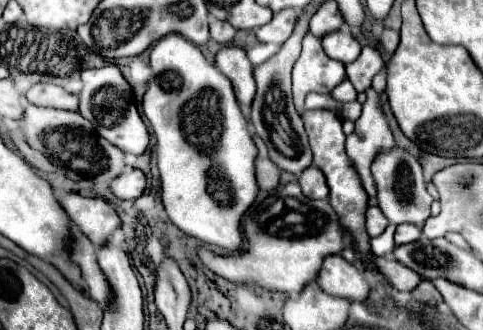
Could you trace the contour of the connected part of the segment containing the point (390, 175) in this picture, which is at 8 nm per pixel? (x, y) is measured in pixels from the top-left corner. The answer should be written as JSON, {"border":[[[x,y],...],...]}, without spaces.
{"border":[[[392,147],[388,151],[382,151],[372,161],[372,177],[378,189],[378,207],[388,217],[390,223],[414,223],[418,227],[424,227],[426,219],[430,217],[430,205],[432,195],[426,189],[426,181],[422,175],[422,165],[416,155],[408,153],[408,149]]]}

